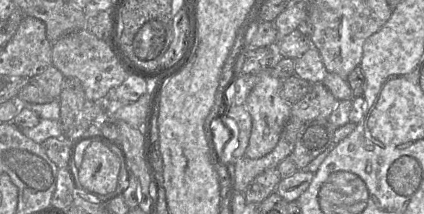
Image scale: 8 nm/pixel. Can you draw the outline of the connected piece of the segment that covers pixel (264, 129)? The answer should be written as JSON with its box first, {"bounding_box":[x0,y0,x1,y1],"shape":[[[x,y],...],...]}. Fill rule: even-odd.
{"bounding_box":[244,67,291,159],"shape":[[[272,67],[270,70],[263,70],[256,75],[258,75],[258,81],[244,103],[252,120],[249,143],[245,151],[245,157],[250,159],[261,158],[275,148],[281,132],[291,116],[291,106],[280,96],[281,80],[272,74]]]}

